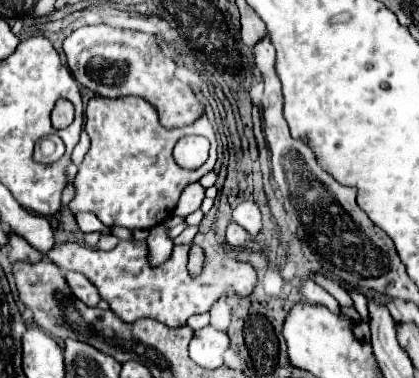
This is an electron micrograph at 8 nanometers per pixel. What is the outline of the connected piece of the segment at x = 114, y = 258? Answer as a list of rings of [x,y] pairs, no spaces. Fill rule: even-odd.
[[[201,233],[195,235],[193,243],[175,245],[171,257],[159,267],[149,267],[145,241],[119,241],[111,251],[99,251],[79,243],[63,243],[53,247],[47,253],[47,259],[65,271],[81,271],[99,289],[101,299],[109,303],[111,311],[127,323],[149,317],[167,327],[181,327],[191,315],[207,313],[227,287],[237,295],[249,295],[257,285],[257,271],[249,263],[217,253]],[[191,245],[201,247],[205,253],[203,271],[197,277],[187,271]]]

